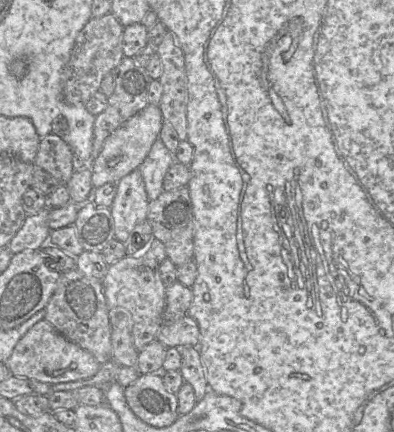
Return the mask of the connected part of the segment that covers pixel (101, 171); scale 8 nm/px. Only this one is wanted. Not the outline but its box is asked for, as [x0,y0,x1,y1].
[91,104,163,189]

